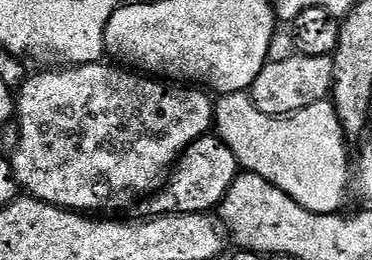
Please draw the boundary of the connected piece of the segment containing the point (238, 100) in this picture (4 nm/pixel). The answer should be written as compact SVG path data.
M250 93L224 94L214 103L215 121L214 133L237 156L240 167L248 174L256 174L269 184L281 188L301 208L309 208L314 214L338 214L344 209L343 201L347 198L347 185L351 182L351 162L347 159L347 145L349 139L343 133L339 117L335 112L334 102L318 102L309 104L296 114L289 114L285 118L269 116L261 112L253 104Z

